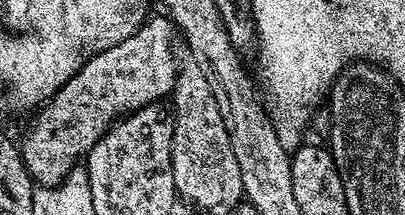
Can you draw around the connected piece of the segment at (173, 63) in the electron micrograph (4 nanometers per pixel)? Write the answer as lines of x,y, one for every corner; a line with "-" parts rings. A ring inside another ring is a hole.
149,17
134,32
134,36
122,40
122,44
114,44
114,48
106,48
101,54
93,54
84,67
54,97
48,99
39,111
41,114
37,116
36,123
29,128
24,142
19,143
20,155
33,183
41,187
59,186
111,126
116,125
121,118
133,114
135,110
159,103
171,95
178,69
178,58
172,55
172,32
174,34
171,18

